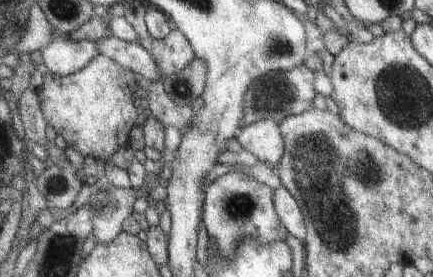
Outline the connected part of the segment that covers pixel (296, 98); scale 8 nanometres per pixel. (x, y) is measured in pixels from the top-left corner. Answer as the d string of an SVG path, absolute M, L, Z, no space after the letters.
M305 64L289 72L271 73L262 77L246 96L244 128L265 119L273 119L282 124L288 118L314 109L314 98L319 94L316 85L315 71L307 68Z

